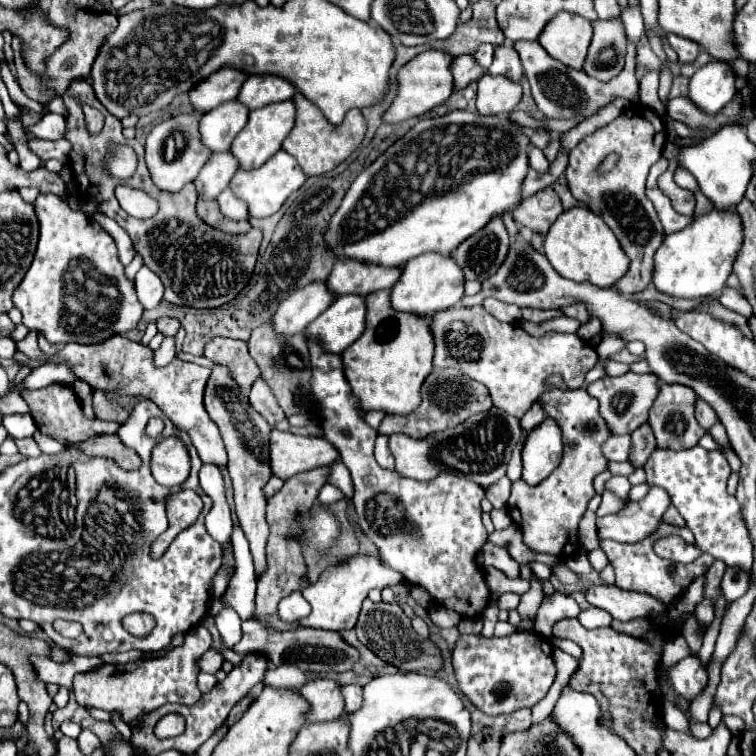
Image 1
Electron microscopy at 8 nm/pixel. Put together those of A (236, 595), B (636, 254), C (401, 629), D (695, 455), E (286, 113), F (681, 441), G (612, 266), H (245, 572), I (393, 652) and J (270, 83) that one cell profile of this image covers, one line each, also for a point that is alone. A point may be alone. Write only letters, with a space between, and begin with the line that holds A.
A H
B
C I
D
E
F
G
J

